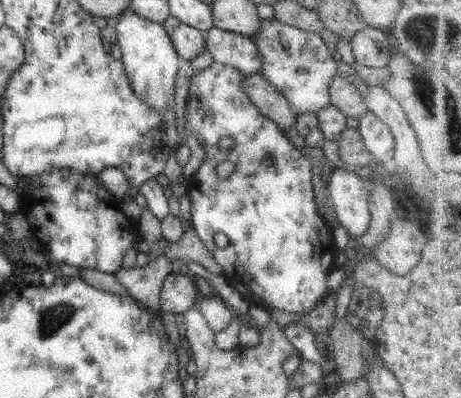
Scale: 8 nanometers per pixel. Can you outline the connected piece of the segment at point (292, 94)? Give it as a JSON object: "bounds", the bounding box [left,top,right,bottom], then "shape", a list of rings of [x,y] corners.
{"bounds":[251,19,337,113],"shape":[[[262,19],[256,34],[251,36],[261,56],[259,74],[290,103],[295,113],[318,112],[330,105],[329,85],[337,75],[332,58],[319,32],[308,32],[282,24],[276,19]]]}

